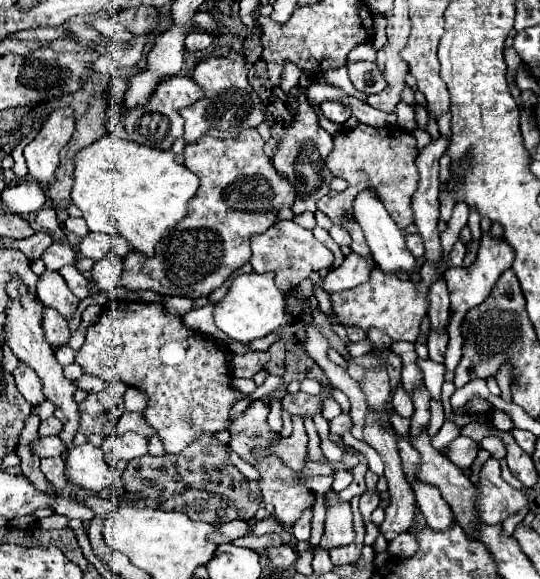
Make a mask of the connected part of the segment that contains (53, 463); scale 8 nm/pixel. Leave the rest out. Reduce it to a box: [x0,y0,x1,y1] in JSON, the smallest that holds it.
[41,456,67,492]

